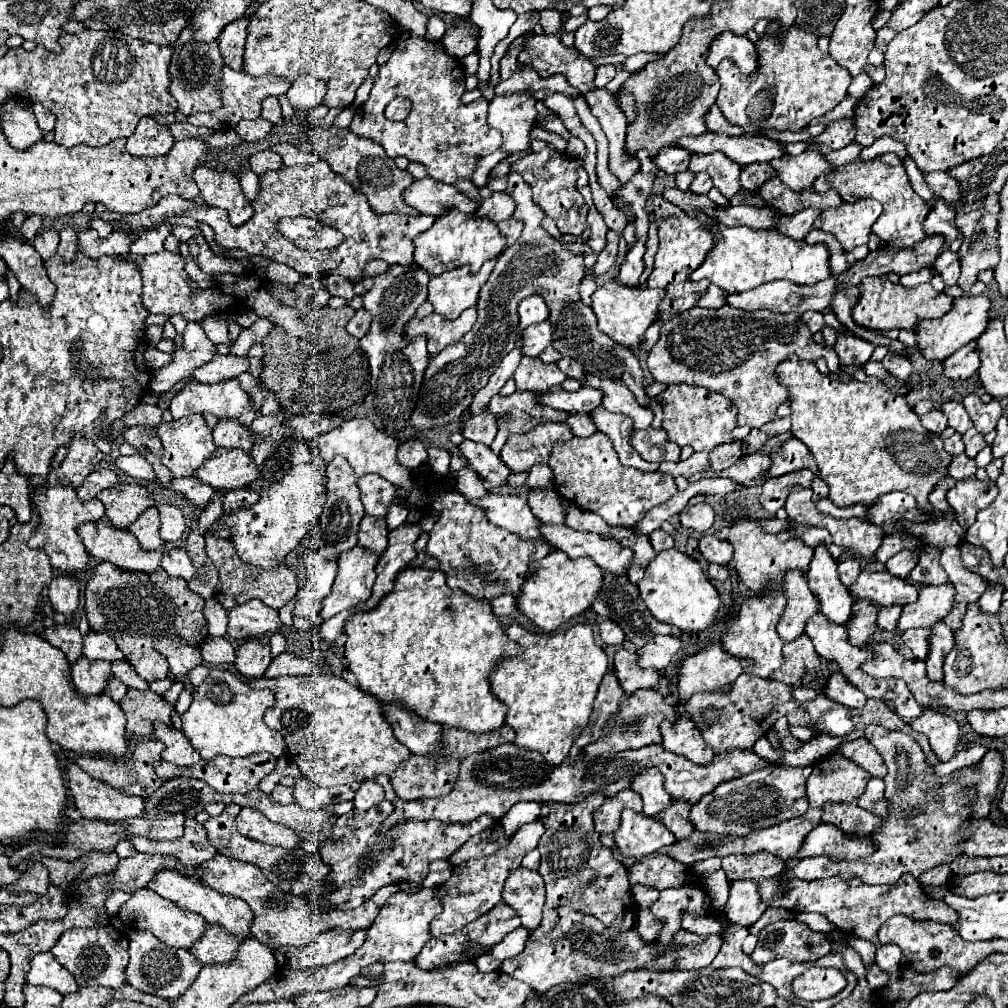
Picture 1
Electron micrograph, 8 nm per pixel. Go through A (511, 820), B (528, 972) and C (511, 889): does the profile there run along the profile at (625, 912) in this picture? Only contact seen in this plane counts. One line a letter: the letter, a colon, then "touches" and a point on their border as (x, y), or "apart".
A: touches (539, 811)
B: touches (583, 914)
C: touches (544, 900)

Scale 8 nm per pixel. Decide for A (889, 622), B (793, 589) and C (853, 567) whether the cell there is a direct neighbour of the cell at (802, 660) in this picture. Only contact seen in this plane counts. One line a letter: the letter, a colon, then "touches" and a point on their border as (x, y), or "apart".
A: apart
B: touches (795, 639)
C: apart

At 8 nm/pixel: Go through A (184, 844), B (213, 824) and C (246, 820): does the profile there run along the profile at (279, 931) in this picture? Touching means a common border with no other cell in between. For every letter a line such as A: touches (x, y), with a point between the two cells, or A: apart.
A: touches (207, 860)
B: touches (263, 874)
C: apart

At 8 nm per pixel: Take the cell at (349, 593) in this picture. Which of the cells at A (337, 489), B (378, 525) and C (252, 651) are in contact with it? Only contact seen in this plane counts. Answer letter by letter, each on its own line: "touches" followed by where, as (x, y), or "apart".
A: touches (346, 551)
B: touches (368, 549)
C: apart

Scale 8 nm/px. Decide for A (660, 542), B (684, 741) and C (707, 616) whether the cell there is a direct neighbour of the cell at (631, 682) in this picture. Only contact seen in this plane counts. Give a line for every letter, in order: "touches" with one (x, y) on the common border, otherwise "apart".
A: apart
B: apart
C: apart

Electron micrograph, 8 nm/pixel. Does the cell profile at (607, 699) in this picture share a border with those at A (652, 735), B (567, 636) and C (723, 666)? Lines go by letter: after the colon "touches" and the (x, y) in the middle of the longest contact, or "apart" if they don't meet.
A: touches (602, 726)
B: touches (589, 717)
C: apart

